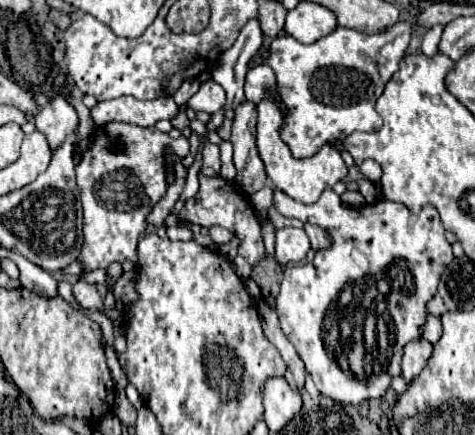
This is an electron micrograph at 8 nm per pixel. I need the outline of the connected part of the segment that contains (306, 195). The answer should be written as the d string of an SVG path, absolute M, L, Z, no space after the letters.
M266 95L258 103L258 153L260 153L260 159L264 161L266 175L274 183L274 187L284 191L288 197L306 205L316 203L326 187L334 187L338 181L342 181L348 175L348 167L344 165L344 159L332 145L324 145L320 153L308 159L290 157L288 147L282 143L278 135L280 125L282 125L282 113L276 107L276 103L270 99L270 95Z

